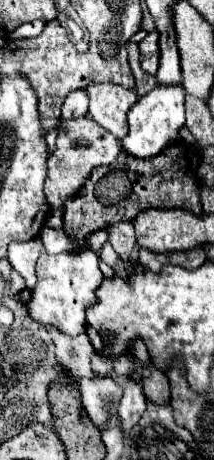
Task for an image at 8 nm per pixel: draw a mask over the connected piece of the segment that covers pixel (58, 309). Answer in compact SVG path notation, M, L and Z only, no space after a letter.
M82 248L74 254L68 252L58 256L50 256L44 252L36 262L36 276L38 282L32 288L32 298L26 306L28 318L42 326L52 326L70 338L86 332L84 308L94 302L94 290L102 284L100 280L104 278L98 268L98 256L88 248Z

